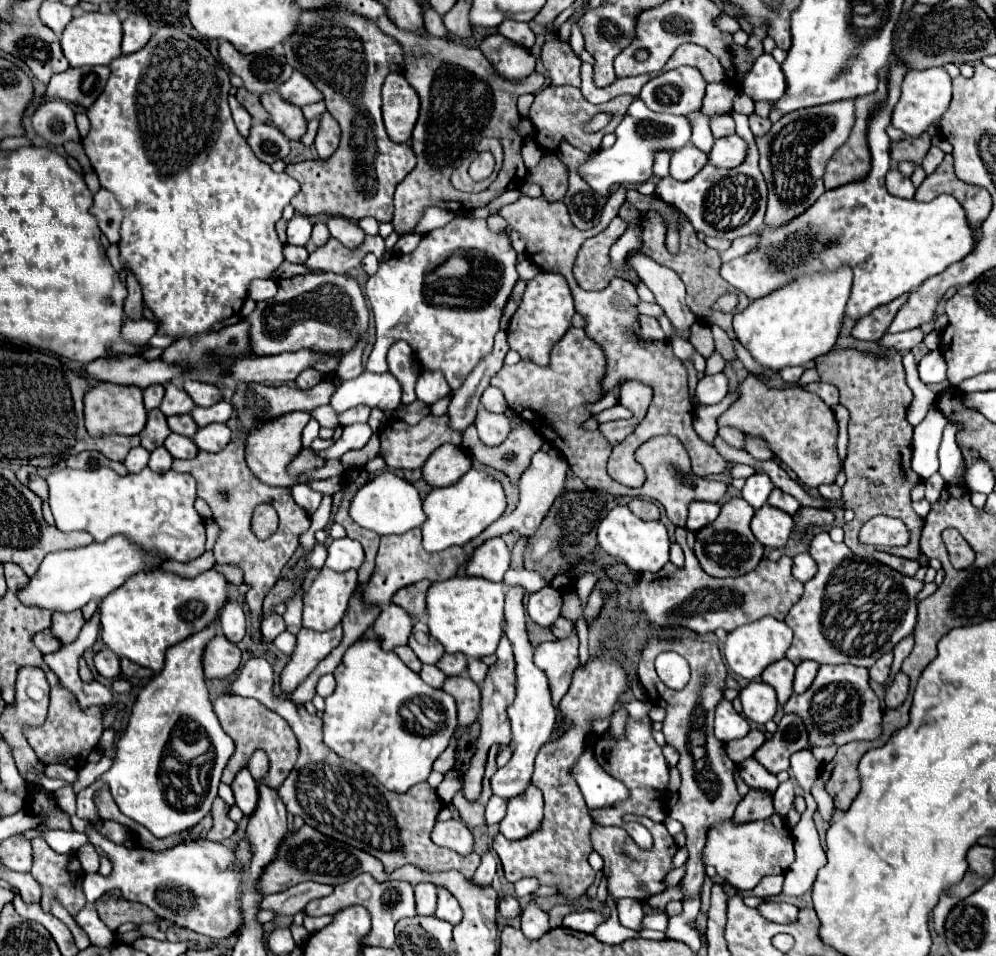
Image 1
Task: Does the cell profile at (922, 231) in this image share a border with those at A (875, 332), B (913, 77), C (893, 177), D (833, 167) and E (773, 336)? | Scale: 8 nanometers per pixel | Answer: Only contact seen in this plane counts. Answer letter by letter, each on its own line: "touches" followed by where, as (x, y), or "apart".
A: touches (881, 305)
B: touches (899, 96)
C: touches (889, 192)
D: touches (866, 138)
E: touches (816, 272)

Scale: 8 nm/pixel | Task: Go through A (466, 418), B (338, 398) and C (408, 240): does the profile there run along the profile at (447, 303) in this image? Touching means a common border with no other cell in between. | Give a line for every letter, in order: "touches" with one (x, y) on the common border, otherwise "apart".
A: touches (479, 362)
B: touches (375, 373)
C: touches (410, 251)

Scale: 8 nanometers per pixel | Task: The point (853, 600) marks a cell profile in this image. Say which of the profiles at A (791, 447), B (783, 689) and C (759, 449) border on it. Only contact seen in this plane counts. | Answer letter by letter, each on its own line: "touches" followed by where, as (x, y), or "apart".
A: apart
B: touches (791, 660)
C: apart

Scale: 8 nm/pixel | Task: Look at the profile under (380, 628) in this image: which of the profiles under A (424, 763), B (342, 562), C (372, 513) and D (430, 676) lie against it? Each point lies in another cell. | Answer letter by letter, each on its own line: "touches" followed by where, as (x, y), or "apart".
A: touches (382, 647)
B: apart
C: apart
D: apart

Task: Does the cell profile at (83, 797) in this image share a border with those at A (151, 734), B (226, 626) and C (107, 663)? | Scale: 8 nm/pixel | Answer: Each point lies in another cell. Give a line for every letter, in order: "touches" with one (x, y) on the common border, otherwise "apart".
A: touches (104, 782)
B: apart
C: apart

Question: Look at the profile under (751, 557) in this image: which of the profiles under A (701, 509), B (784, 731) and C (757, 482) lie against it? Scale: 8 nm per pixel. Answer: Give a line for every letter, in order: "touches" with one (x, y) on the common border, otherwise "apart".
A: touches (712, 521)
B: apart
C: touches (748, 503)

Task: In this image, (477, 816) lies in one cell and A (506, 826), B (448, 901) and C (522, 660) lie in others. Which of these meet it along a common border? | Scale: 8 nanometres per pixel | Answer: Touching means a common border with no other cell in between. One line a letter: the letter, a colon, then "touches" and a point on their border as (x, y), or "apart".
A: apart
B: apart
C: touches (489, 781)

